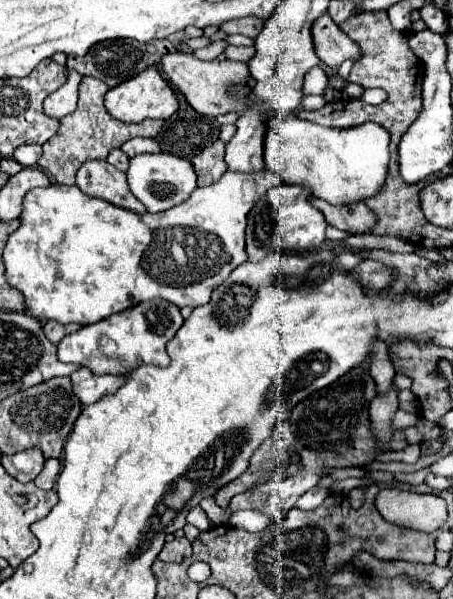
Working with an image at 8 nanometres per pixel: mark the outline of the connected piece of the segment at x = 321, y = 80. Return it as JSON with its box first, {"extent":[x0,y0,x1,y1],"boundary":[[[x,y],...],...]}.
{"extent":[303,65,327,95],"boundary":[[[319,65],[305,73],[305,85],[303,85],[305,95],[323,95],[325,87],[327,87],[327,75]]]}

